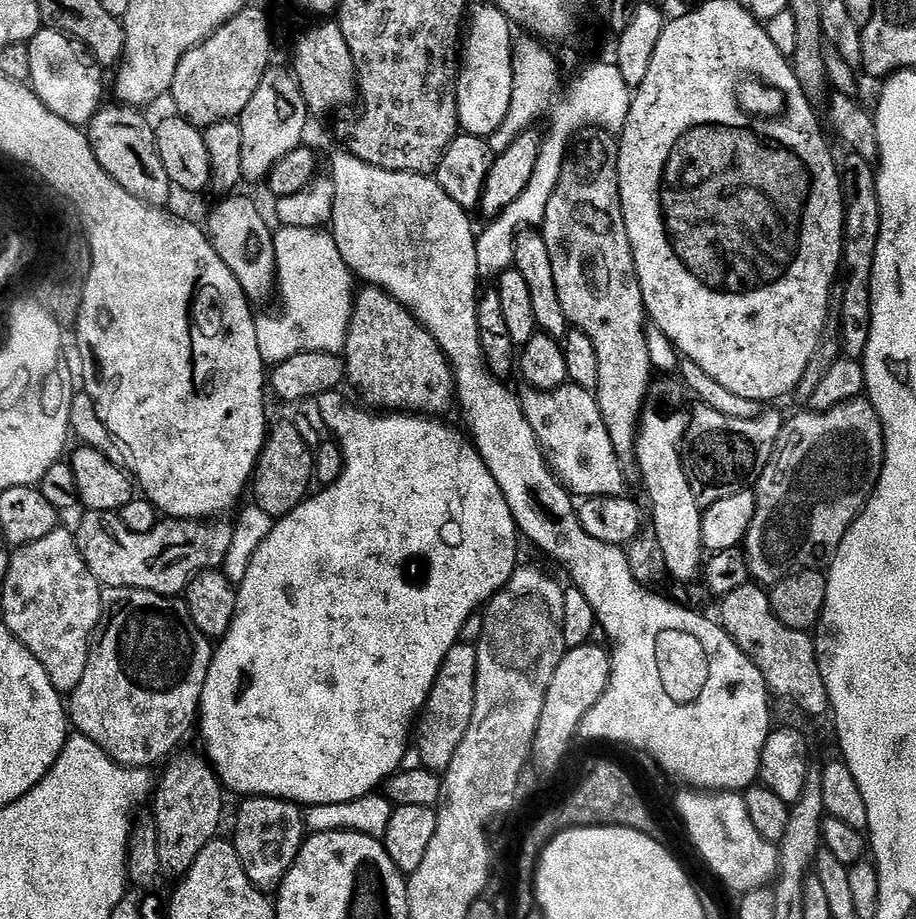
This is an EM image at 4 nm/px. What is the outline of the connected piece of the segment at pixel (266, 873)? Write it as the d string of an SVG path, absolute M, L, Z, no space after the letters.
M273 796L245 799L236 816L236 853L246 874L259 892L272 894L283 884L286 874L296 864L306 839L306 816L301 805Z

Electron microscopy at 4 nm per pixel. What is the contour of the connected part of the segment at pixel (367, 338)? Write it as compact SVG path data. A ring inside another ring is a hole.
M369 287L368 292L364 292L355 297L354 307L352 309L352 325L348 328L348 343L346 345L346 359L347 359L347 379L349 381L356 383L356 388L358 391L364 395L363 403L365 405L373 404L373 409L383 410L388 414L397 414L396 412L408 412L404 414L423 414L428 418L440 418L443 412L448 412L458 400L458 393L456 391L456 378L452 370L452 365L448 363L448 358L445 356L444 351L438 346L438 342L434 339L433 336L429 334L418 323L412 313L408 311L407 308L403 308L399 302L392 296L388 295L386 292L381 292L378 288Z

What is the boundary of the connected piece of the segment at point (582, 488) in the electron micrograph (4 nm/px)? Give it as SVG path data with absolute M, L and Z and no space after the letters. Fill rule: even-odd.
M571 382L554 390L540 390L529 386L524 390L525 392L519 393L519 398L522 410L526 414L526 422L530 422L530 430L534 430L549 468L556 473L556 479L576 498L623 497L626 490L624 490L624 472L620 469L623 468L622 462L616 457L614 442L610 442L610 430L602 418L600 404L596 401L595 395L589 389L579 388L577 384ZM544 428L556 428L556 444L544 433Z

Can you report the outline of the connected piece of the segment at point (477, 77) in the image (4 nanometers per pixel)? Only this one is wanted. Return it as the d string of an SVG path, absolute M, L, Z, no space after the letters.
M481 4L471 11L462 44L458 86L459 120L467 135L491 137L508 117L513 100L513 39L511 21L496 8Z

